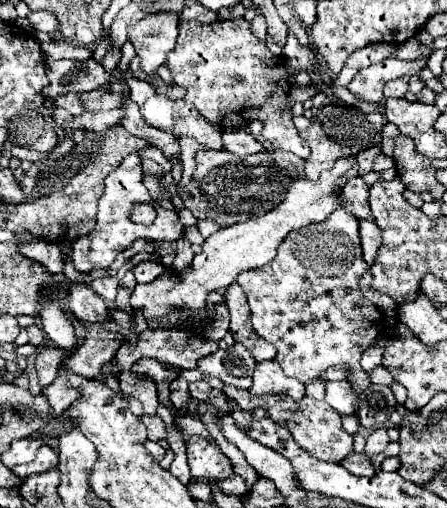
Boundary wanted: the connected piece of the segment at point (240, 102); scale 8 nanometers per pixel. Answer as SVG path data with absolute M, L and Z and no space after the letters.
M244 18L218 20L214 24L198 24L196 20L180 22L178 42L166 66L174 82L188 90L184 100L196 106L210 124L230 132L246 128L252 120L262 120L266 142L290 150L300 158L310 156L310 146L300 138L292 122L292 112L278 110L288 102L294 76L280 58L258 42Z

